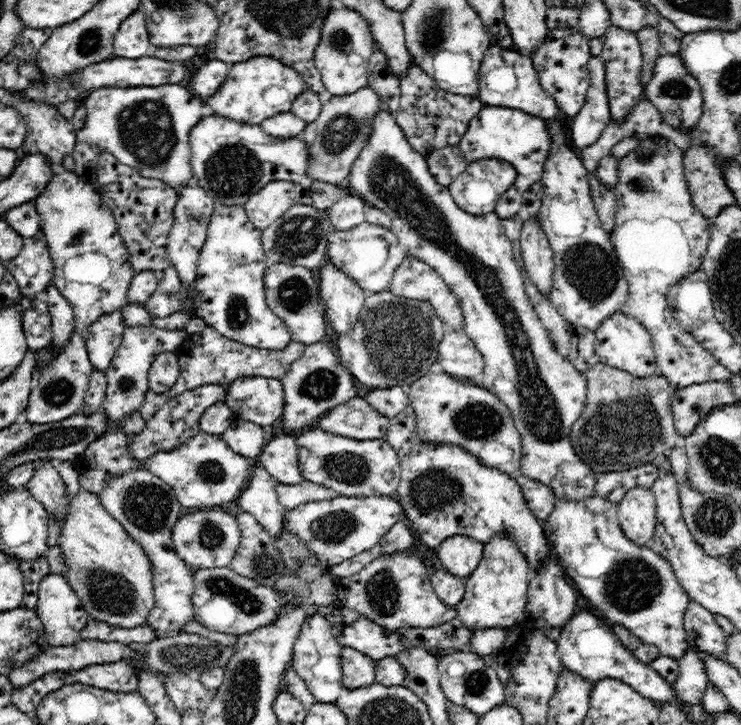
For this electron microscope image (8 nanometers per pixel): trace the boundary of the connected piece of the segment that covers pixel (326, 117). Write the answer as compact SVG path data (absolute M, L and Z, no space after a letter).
M368 86L352 94L333 96L322 105L318 118L307 123L301 135L308 147L306 183L322 181L339 185L345 178L349 178L354 161L368 144L372 132L372 118L382 111L380 106L380 96Z

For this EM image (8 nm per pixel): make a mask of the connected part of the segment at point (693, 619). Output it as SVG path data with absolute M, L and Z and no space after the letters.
M689 602L683 618L687 641L697 652L706 652L725 660L725 632L718 626L714 615L697 602Z

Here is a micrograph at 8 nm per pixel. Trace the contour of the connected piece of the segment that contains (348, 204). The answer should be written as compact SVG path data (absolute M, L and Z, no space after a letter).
M358 194L345 195L326 212L336 231L348 231L366 222L368 206Z

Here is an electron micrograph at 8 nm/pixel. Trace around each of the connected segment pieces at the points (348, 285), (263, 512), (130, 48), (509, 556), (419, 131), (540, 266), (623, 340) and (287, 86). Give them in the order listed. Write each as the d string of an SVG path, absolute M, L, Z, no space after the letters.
M330 261L316 272L332 330L336 336L346 335L356 326L368 293Z
M255 462L251 480L237 498L242 511L254 515L272 538L281 535L286 510L277 499L276 482L259 462Z
M138 10L126 17L115 34L113 54L116 57L137 59L151 55L145 14Z
M498 533L483 544L483 557L472 574L465 579L465 591L462 600L455 606L460 622L477 629L510 629L525 616L527 592L532 577L526 555L516 545L516 539L506 533Z
M413 60L400 79L401 94L399 107L396 110L397 123L408 139L408 144L418 154L427 155L431 150L443 146L457 146L472 118L485 107L480 99L454 94L442 89L440 84Z
M536 217L524 222L519 245L527 277L549 300L555 268L553 250Z
M625 310L612 314L610 318L605 318L602 325L595 331L595 336L595 353L600 363L625 370L636 378L660 375L650 334L640 321Z
M252 57L247 61L231 65L222 86L216 90L216 94L204 100L204 105L210 106L213 114L260 125L267 118L290 111L292 102L304 91L306 91L306 83L300 77L300 73L292 67L272 57Z

